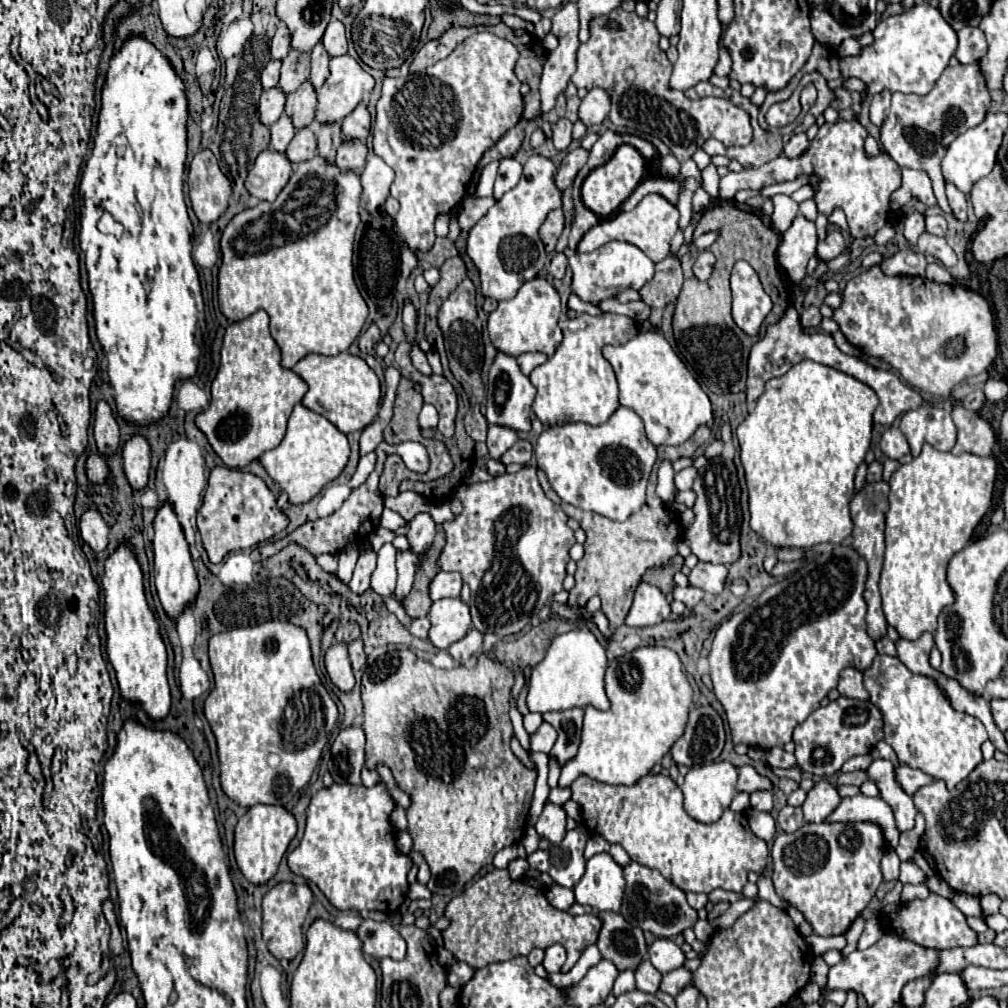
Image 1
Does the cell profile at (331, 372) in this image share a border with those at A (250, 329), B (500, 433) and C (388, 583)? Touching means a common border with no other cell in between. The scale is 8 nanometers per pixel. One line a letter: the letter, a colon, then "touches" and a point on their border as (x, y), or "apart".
A: touches (302, 380)
B: apart
C: apart

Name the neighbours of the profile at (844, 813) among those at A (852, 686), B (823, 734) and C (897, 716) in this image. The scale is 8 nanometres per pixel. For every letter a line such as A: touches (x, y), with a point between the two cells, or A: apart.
A: apart
B: apart
C: apart

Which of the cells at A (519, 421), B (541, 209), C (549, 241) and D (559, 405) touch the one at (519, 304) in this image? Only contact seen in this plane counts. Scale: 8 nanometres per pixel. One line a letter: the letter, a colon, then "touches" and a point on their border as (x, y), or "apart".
A: touches (507, 353)
B: touches (520, 287)
C: apart
D: touches (561, 337)

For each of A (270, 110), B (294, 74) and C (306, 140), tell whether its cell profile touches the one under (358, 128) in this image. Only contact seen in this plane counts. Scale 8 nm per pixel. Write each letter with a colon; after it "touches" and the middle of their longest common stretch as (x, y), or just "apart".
A: apart
B: apart
C: apart

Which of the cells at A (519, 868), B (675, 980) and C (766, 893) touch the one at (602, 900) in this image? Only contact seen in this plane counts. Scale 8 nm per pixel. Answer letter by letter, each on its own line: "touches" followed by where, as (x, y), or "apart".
A: apart
B: apart
C: apart

